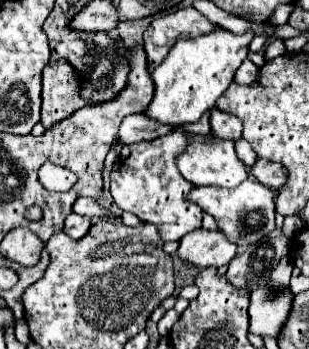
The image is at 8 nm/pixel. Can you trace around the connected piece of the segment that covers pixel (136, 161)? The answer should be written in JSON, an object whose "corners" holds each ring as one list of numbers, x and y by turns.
{"corners":[[177,129,175,133,155,141,123,145,111,171,111,195,117,207,155,225,163,241,179,241,189,231,201,227,203,211,185,199,193,185,183,179,175,165,175,155,179,155,187,145,185,135,183,129]]}

